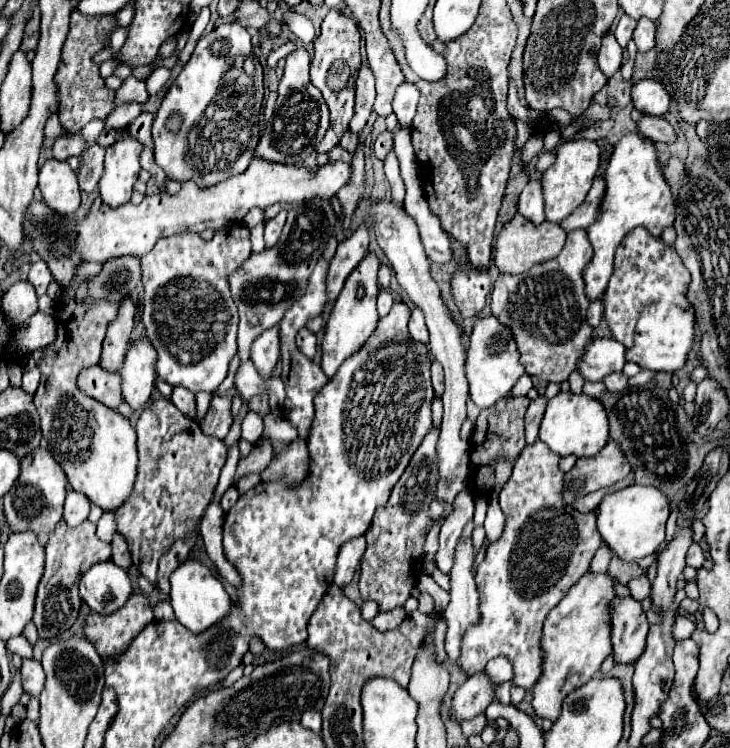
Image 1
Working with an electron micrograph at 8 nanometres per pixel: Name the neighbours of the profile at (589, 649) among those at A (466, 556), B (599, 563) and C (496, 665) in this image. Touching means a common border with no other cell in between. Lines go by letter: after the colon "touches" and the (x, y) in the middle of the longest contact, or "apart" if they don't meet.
A: apart
B: touches (598, 573)
C: apart

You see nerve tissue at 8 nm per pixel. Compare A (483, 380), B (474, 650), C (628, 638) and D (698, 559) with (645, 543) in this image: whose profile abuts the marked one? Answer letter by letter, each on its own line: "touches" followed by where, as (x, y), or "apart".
A: apart
B: touches (597, 528)
C: apart
D: apart

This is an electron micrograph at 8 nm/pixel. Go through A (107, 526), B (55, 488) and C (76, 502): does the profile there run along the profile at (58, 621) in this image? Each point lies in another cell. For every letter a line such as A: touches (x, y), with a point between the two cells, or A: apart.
A: touches (99, 537)
B: touches (55, 527)
C: touches (74, 525)

